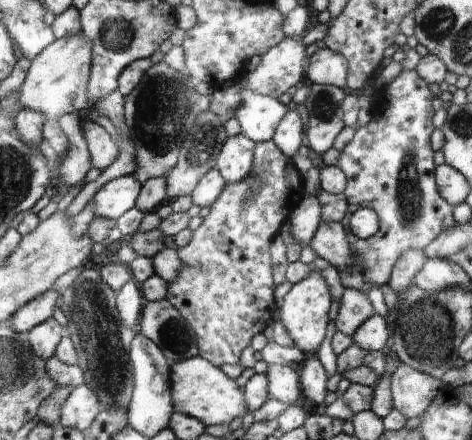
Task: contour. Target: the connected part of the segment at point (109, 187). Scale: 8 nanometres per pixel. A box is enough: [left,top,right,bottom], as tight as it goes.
[94,174,141,220]

